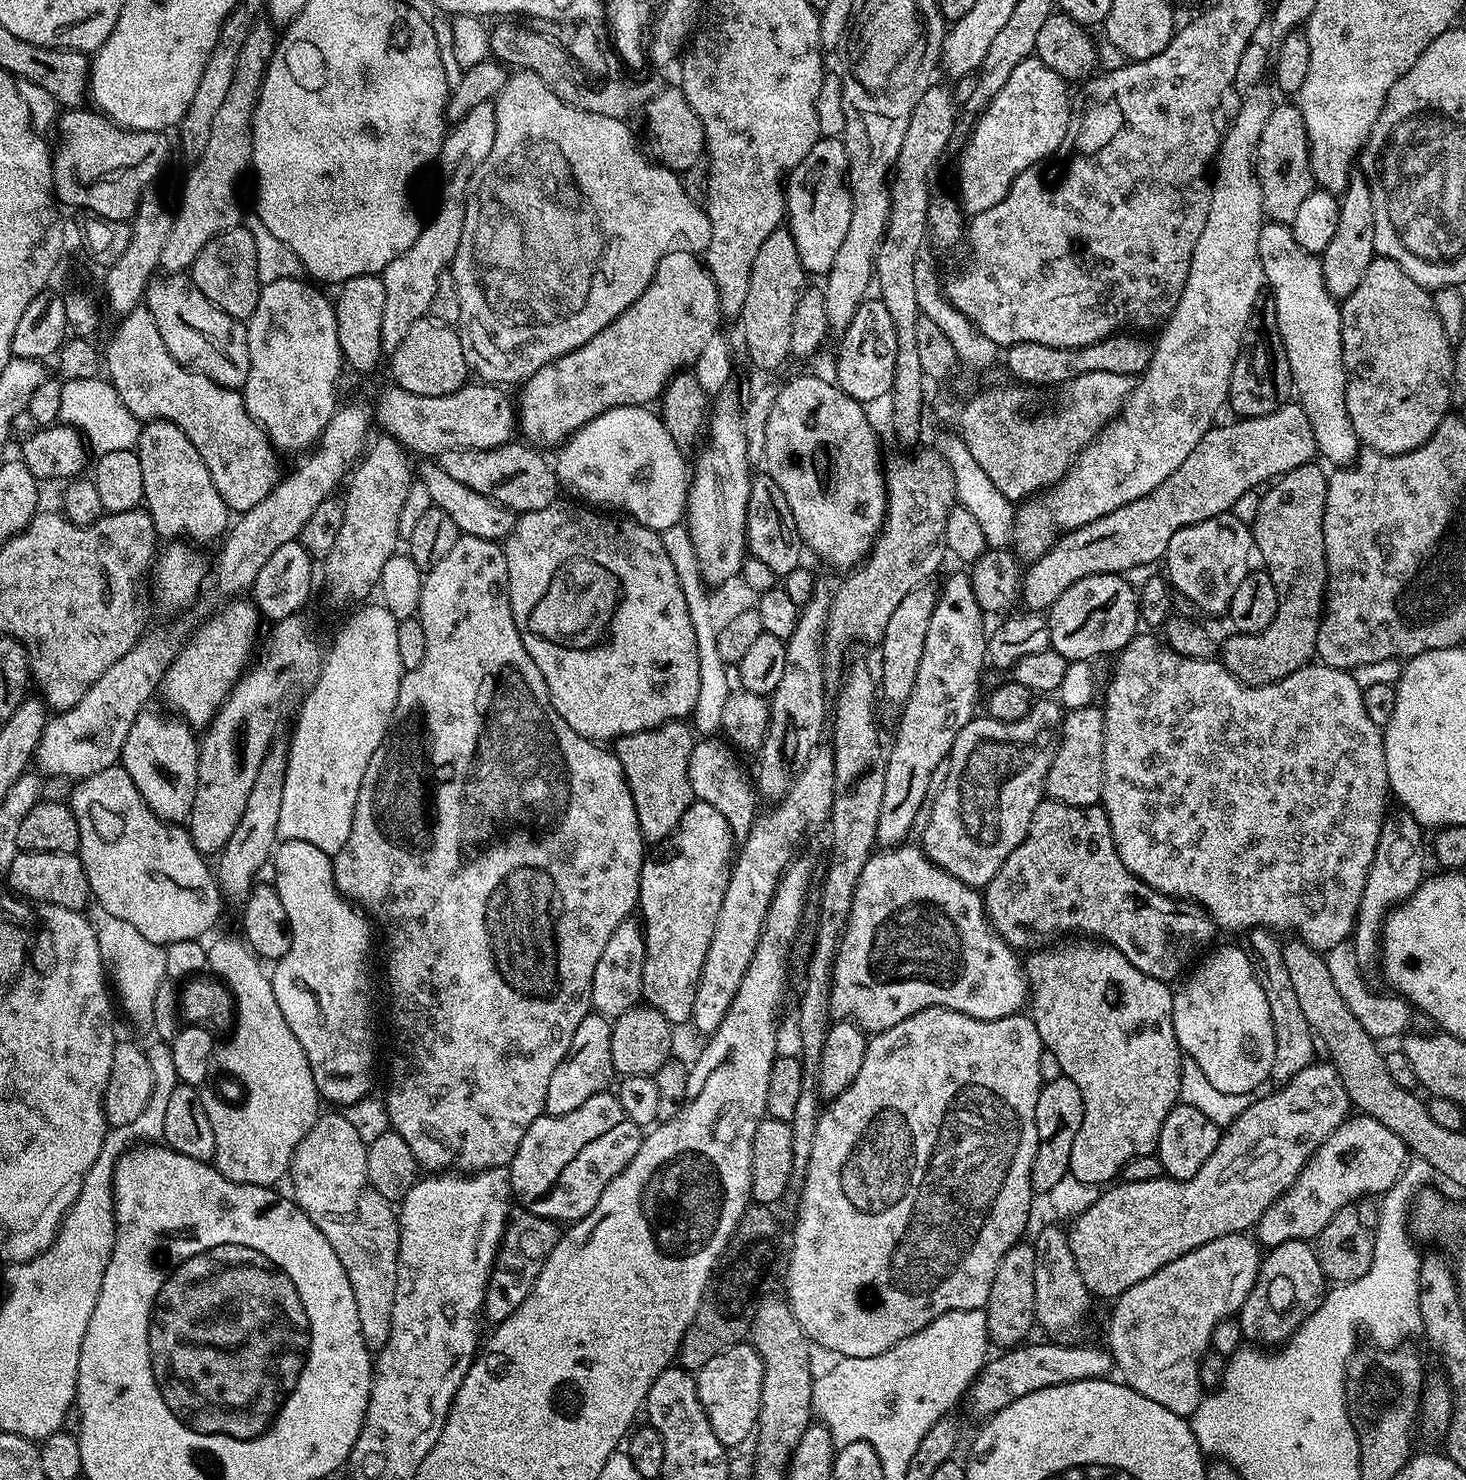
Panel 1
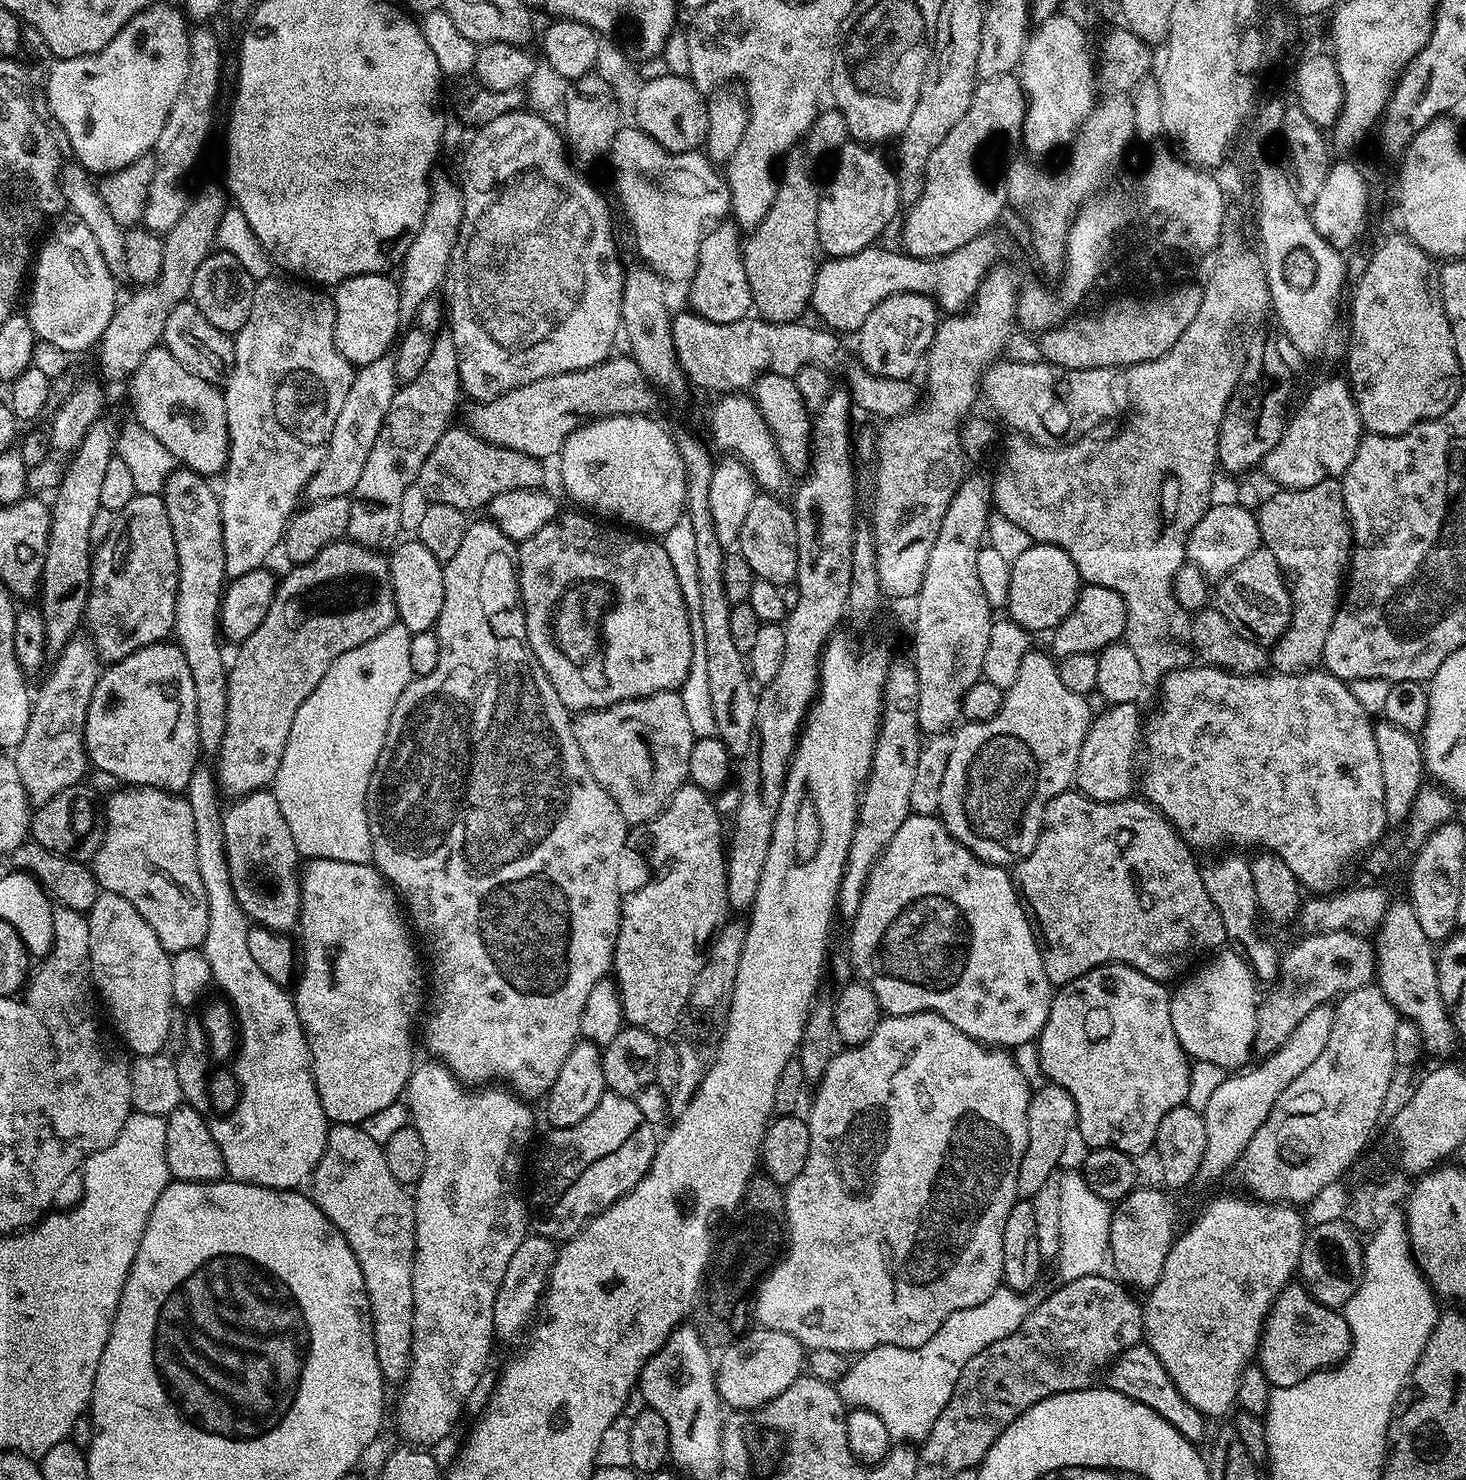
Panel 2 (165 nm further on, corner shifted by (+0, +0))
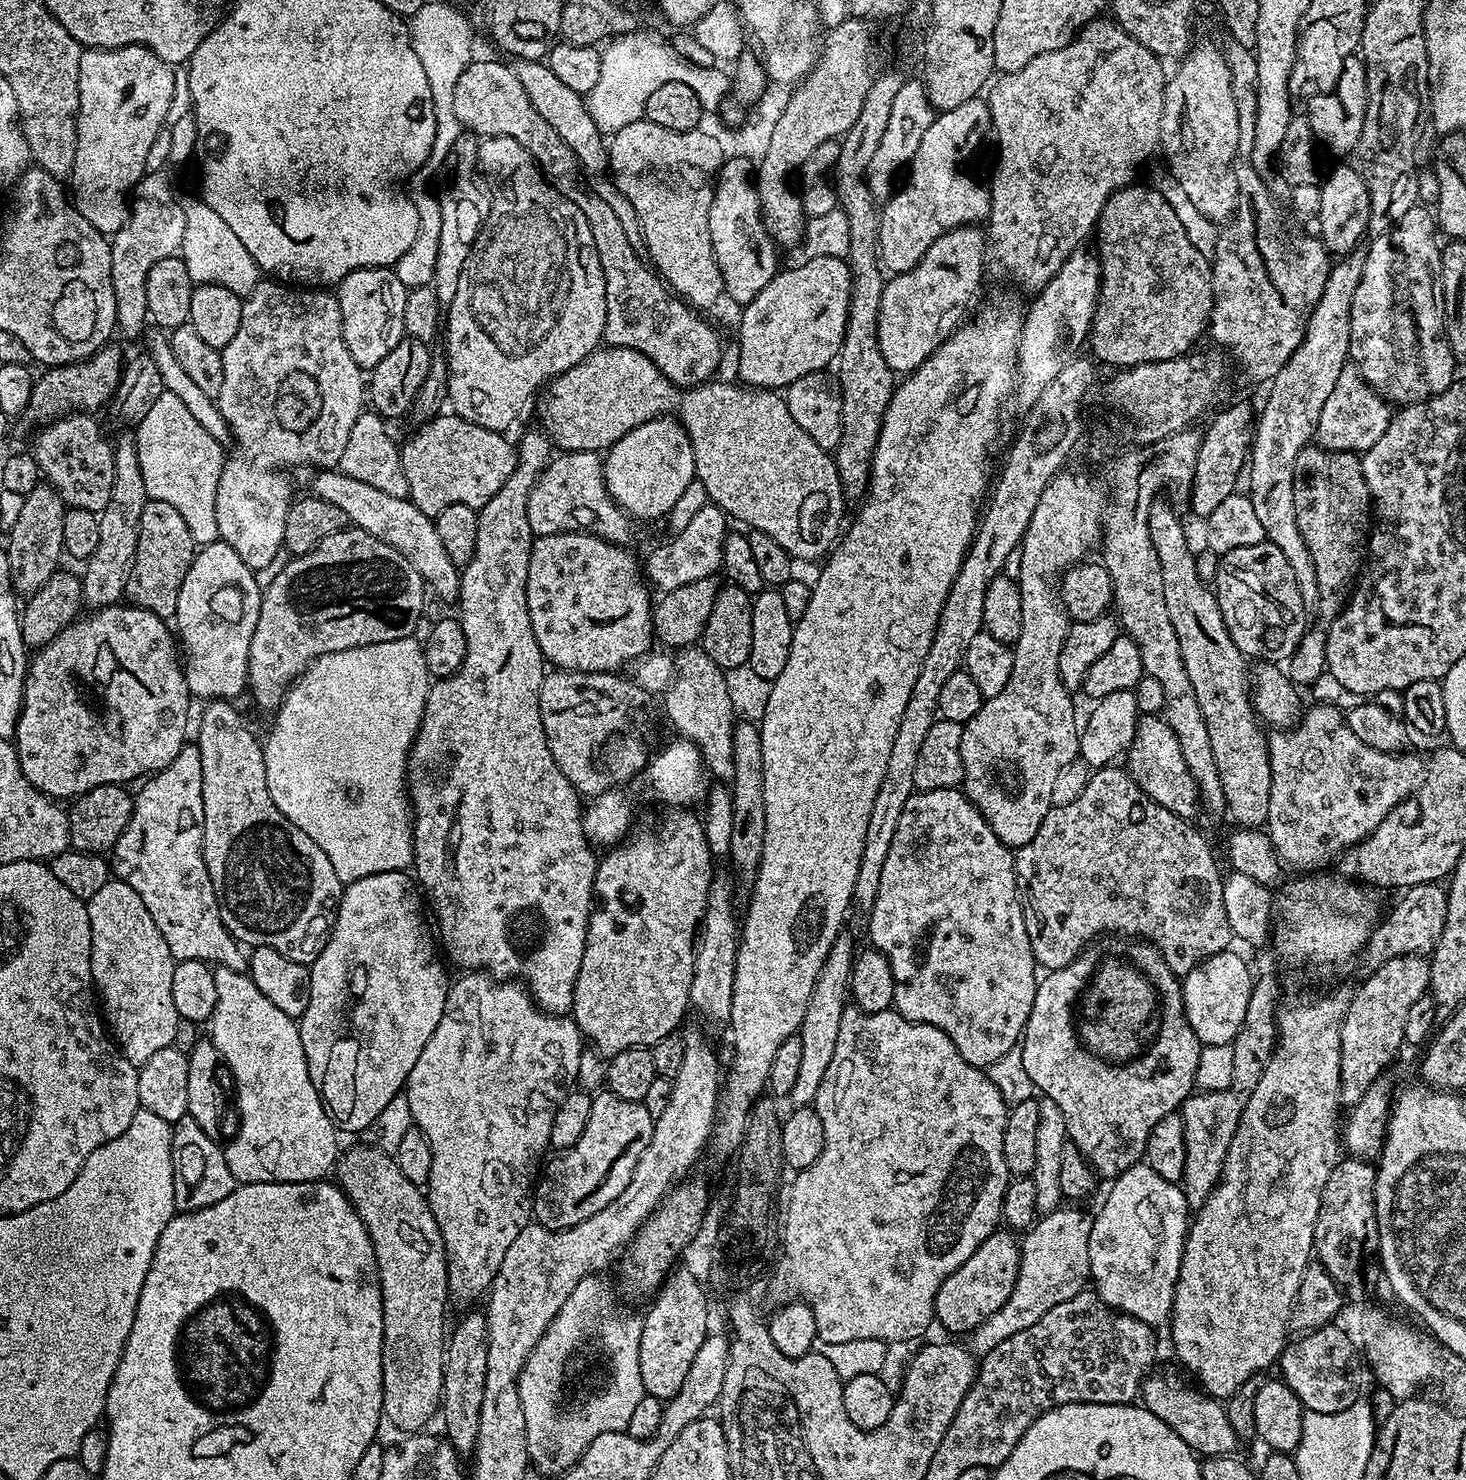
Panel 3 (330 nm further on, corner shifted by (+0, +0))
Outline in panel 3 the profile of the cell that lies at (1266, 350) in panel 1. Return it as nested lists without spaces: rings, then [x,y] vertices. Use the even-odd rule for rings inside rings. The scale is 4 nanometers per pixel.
[[[1232,404],[1225,412],[1220,412],[1212,420],[1208,429],[1203,429],[1200,437],[1198,462],[1190,489],[1192,512],[1200,518],[1207,518],[1218,510],[1218,505],[1226,502],[1237,491],[1236,479],[1241,479],[1252,451],[1254,431],[1254,408],[1248,404]]]

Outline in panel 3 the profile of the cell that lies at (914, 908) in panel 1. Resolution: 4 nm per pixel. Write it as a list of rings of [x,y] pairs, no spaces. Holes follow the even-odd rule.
[[[959,787],[939,788],[938,790],[915,791],[902,809],[902,819],[898,821],[898,831],[894,834],[894,842],[890,842],[890,854],[886,854],[886,866],[882,866],[882,882],[878,882],[878,898],[874,902],[868,920],[868,936],[871,947],[876,948],[890,962],[890,970],[894,970],[894,1008],[907,1020],[916,1024],[929,1024],[942,1030],[954,1042],[954,1046],[975,1068],[987,1069],[1002,1054],[1017,1047],[1021,1043],[1024,1027],[1030,1018],[1030,1010],[1034,1006],[1036,985],[1038,983],[1038,965],[1024,921],[1024,905],[1016,890],[1016,858],[1013,849],[1003,844],[990,830],[986,818],[974,807]]]

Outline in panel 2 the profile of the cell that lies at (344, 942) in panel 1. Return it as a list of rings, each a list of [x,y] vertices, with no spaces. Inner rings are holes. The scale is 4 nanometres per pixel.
[[[330,858],[308,860],[303,865],[300,878],[300,922],[298,932],[304,935],[304,952],[302,948],[302,971],[294,984],[294,999],[300,1025],[304,1027],[304,1036],[308,1039],[308,1054],[312,1058],[312,1077],[316,1079],[316,1089],[320,1095],[322,1110],[332,1124],[360,1126],[363,1125],[366,1118],[370,1118],[370,1114],[378,1114],[378,1110],[397,1103],[405,1095],[408,1080],[412,1077],[414,1067],[414,1059],[412,1060],[412,1023],[415,1022],[416,1015],[420,1012],[420,1003],[423,1000],[425,1003],[426,1000],[426,968],[422,963],[417,941],[410,935],[410,928],[406,923],[405,913],[398,903],[395,888],[388,883],[388,879],[371,862],[367,864],[338,862]]]

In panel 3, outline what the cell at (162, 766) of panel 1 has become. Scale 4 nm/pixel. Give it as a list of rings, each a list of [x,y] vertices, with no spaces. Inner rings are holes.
[[[131,602],[111,604],[108,608],[93,611],[88,615],[92,616],[85,615],[83,618],[73,620],[49,644],[45,644],[31,657],[27,665],[27,676],[24,679],[24,701],[14,735],[16,756],[20,759],[22,774],[26,774],[26,778],[39,792],[49,798],[59,798],[61,801],[68,799],[71,801],[75,797],[86,794],[91,788],[103,784],[124,786],[130,778],[161,772],[163,768],[170,766],[170,762],[174,762],[174,758],[178,758],[186,743],[184,735],[188,732],[190,693],[184,677],[184,669],[178,659],[178,644],[174,639],[173,629],[169,625],[169,629],[164,625],[167,624],[165,617],[151,612],[148,608],[138,608]]]

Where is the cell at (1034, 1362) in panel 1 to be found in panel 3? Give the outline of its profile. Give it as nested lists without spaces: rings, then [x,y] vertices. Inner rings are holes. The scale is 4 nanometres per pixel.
[[[1156,1370],[1145,1376],[1142,1385],[1142,1404],[1150,1410],[1150,1414],[1162,1418],[1162,1422],[1166,1422],[1166,1426],[1170,1426],[1170,1430],[1174,1430],[1174,1434],[1178,1434],[1178,1438],[1182,1438],[1182,1442],[1186,1442],[1186,1446],[1190,1446],[1192,1451],[1201,1457],[1230,1456],[1237,1451],[1235,1448],[1236,1444],[1238,1445],[1238,1437],[1234,1426],[1230,1426],[1227,1407],[1199,1387],[1191,1388],[1176,1372]]]

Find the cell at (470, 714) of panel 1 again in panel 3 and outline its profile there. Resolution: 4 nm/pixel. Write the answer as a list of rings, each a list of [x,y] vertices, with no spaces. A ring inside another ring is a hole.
[[[543,431],[528,432],[521,438],[520,444],[518,440],[518,459],[516,461],[516,469],[514,474],[510,474],[510,478],[506,478],[506,486],[502,486],[502,490],[498,490],[498,494],[494,494],[494,498],[490,498],[490,502],[486,502],[478,510],[478,538],[476,539],[476,549],[472,555],[472,560],[469,564],[463,565],[460,573],[460,594],[458,599],[458,607],[461,612],[458,613],[458,619],[462,626],[462,634],[466,634],[466,658],[462,662],[462,666],[453,674],[453,676],[446,676],[437,679],[435,683],[428,689],[428,701],[424,707],[424,717],[420,723],[420,729],[416,735],[415,742],[412,743],[412,750],[408,754],[408,774],[406,777],[406,791],[410,797],[410,811],[412,813],[412,859],[414,861],[415,879],[418,881],[419,887],[426,890],[432,895],[432,904],[430,900],[430,908],[436,911],[436,920],[440,923],[440,936],[438,932],[438,940],[442,945],[443,951],[448,951],[447,959],[453,960],[456,964],[461,964],[461,969],[464,970],[483,970],[497,978],[515,978],[517,981],[523,982],[532,999],[535,1000],[536,1005],[545,1012],[553,1014],[564,1014],[571,1009],[572,999],[574,998],[574,982],[578,978],[578,970],[582,966],[582,958],[586,950],[586,934],[588,933],[588,920],[592,916],[594,907],[594,885],[596,882],[596,866],[598,863],[598,856],[592,853],[593,845],[590,843],[590,837],[586,831],[584,823],[585,809],[580,808],[580,800],[582,801],[581,793],[577,792],[576,788],[566,778],[566,774],[562,774],[562,770],[558,770],[558,762],[554,760],[554,754],[548,745],[548,738],[546,730],[542,724],[542,714],[540,713],[540,687],[546,675],[546,661],[542,650],[538,646],[538,642],[534,638],[534,630],[530,626],[530,614],[528,613],[528,603],[526,602],[526,586],[528,585],[528,571],[530,570],[530,550],[532,549],[532,542],[534,533],[530,530],[530,518],[526,518],[526,506],[530,498],[530,490],[534,487],[540,476],[547,468],[550,457],[553,455],[554,445]]]

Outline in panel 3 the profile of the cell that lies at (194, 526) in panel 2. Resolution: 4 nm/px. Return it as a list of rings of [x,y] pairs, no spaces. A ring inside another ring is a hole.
[[[226,700],[207,701],[200,716],[200,733],[194,736],[202,758],[202,850],[206,870],[218,898],[222,922],[234,939],[252,948],[270,946],[270,950],[278,950],[278,954],[286,954],[286,958],[294,962],[311,966],[332,931],[336,908],[340,905],[342,882],[338,874],[334,874],[330,858],[322,854],[322,846],[302,834],[302,830],[274,806],[274,798],[270,798],[266,786],[263,743],[258,736],[256,740],[236,706]]]

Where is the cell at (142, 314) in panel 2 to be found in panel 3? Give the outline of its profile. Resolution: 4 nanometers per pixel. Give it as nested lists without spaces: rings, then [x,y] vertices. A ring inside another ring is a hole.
[[[105,346],[99,348],[95,354],[88,356],[85,360],[79,360],[73,364],[58,364],[49,367],[47,370],[35,377],[32,393],[30,394],[30,402],[28,408],[24,411],[23,419],[29,420],[35,426],[43,426],[53,420],[58,420],[62,416],[69,415],[77,410],[96,410],[92,408],[100,408],[104,403],[111,401],[116,395],[116,387],[120,385],[120,375],[124,372],[126,356],[123,356],[118,349],[113,346]]]

